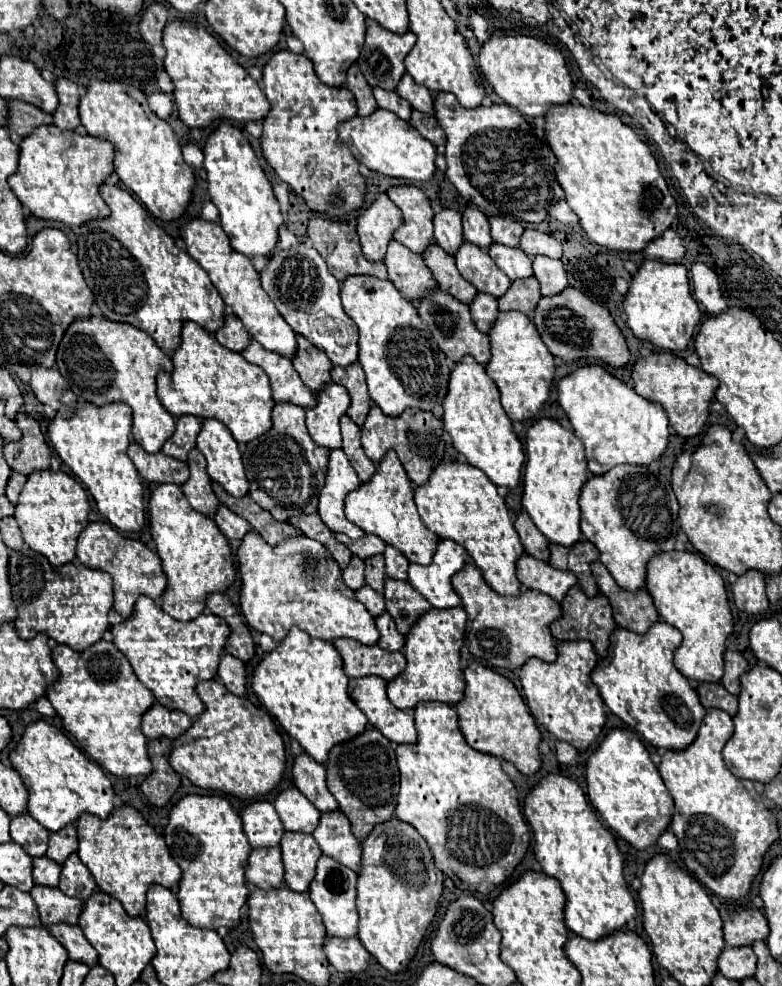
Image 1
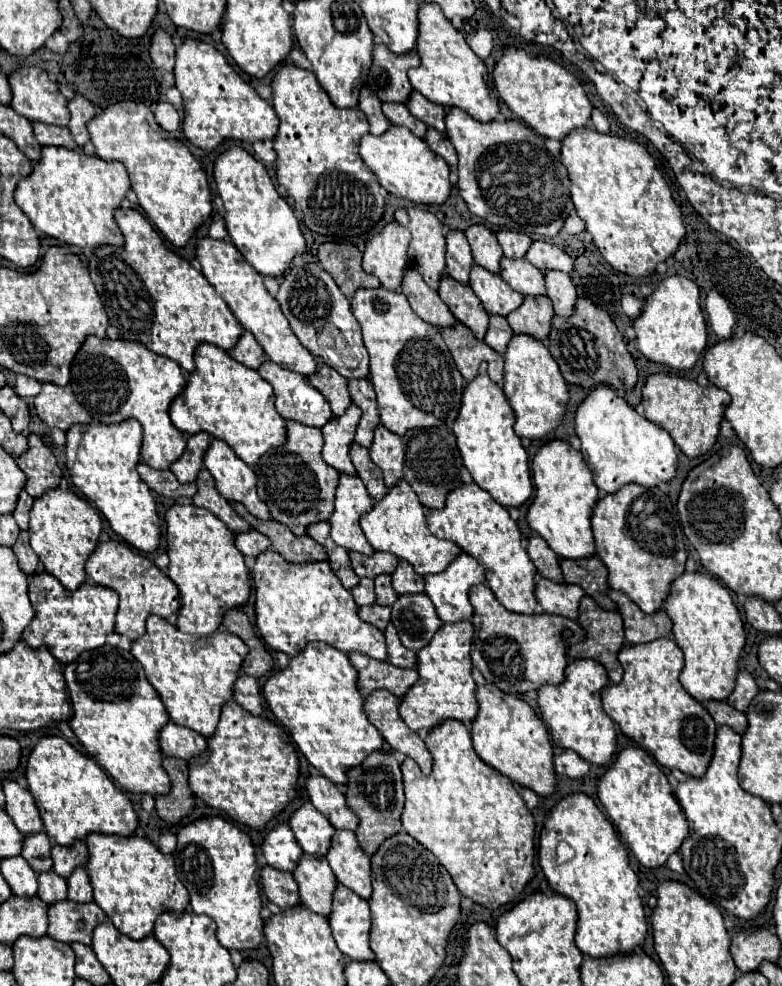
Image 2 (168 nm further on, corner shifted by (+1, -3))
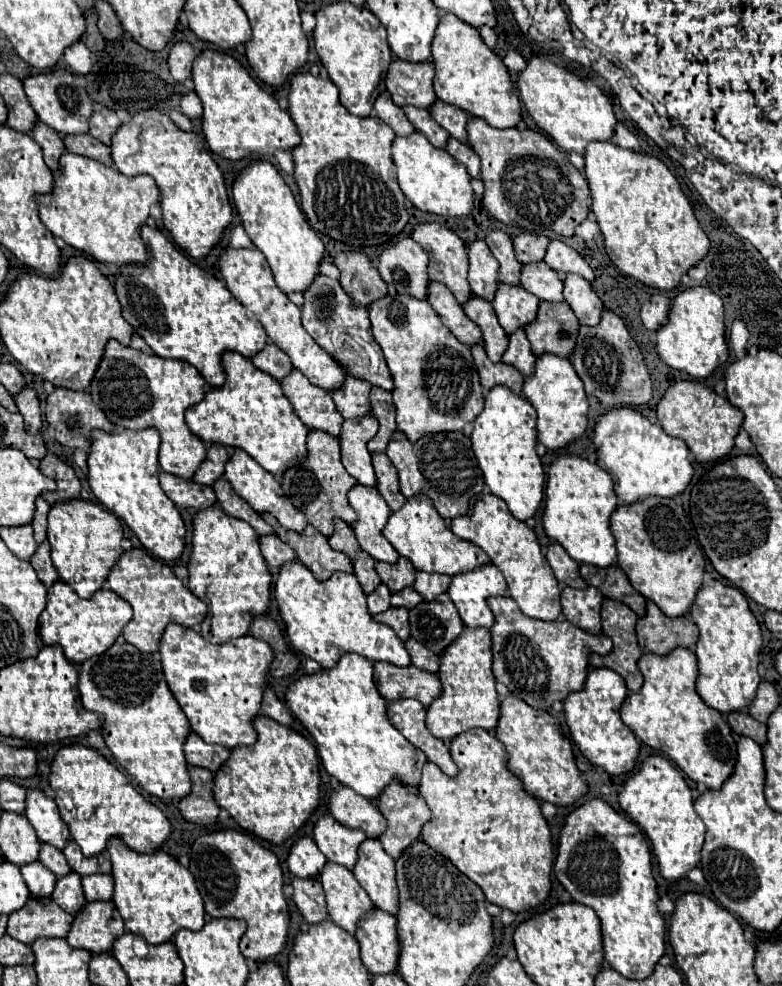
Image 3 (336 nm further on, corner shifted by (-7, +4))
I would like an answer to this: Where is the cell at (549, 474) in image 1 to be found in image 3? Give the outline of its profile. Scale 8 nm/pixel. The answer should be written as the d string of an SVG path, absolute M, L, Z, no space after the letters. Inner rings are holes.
M559 456L549 466L543 528L573 560L601 568L617 564L617 548L609 528L609 518L617 506L619 498L613 492L613 480L601 466L579 456Z

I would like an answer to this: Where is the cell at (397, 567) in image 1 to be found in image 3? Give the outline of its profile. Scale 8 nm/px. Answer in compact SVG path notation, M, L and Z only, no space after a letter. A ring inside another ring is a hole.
M417 572L417 578L415 578L415 590L427 600L427 602L433 602L439 594L447 592L449 590L449 584L451 584L451 578L443 576L443 574L419 574Z

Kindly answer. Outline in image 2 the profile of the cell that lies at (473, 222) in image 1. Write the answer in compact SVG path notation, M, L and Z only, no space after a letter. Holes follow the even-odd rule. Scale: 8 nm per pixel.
M471 225L465 231L465 235L467 235L467 241L471 245L475 263L497 273L499 271L499 259L503 257L503 251L499 249L495 233L485 225Z

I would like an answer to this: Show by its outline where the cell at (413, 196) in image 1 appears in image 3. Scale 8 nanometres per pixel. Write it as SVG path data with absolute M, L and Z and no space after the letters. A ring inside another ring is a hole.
M419 224L415 226L411 238L423 246L423 250L429 254L429 278L433 282L445 284L457 298L457 302L463 306L471 298L471 288L467 282L467 270L469 270L469 260L467 260L467 248L465 244L447 228L439 224Z

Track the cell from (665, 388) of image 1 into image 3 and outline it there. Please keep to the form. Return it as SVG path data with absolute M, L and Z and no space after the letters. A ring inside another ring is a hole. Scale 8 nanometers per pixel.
M679 380L669 386L667 394L657 404L657 418L661 428L673 436L685 440L697 462L721 462L735 448L735 436L743 424L743 412L729 404L729 400L717 396L711 388L697 380Z

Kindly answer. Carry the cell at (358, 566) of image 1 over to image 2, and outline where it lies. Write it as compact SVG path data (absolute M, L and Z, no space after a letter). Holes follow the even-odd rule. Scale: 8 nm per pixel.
M361 577L359 583L351 589L351 595L355 599L355 603L359 607L363 605L371 605L375 603L375 591L373 591L373 579L367 579L367 577Z

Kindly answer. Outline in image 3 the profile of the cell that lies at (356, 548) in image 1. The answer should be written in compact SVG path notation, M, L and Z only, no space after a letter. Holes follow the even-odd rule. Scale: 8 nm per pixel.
M399 558L399 562L395 566L391 566L387 562L383 562L383 564L377 562L375 568L379 570L379 576L391 594L401 592L403 588L413 586L413 582L415 582L415 568L411 566L411 562L407 562L407 558Z

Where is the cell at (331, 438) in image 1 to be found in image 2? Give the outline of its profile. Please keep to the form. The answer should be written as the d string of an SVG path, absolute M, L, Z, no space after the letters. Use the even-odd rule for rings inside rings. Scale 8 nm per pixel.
M349 405L341 417L331 417L329 423L321 427L325 445L323 445L323 459L335 467L337 471L355 473L355 467L349 459L349 445L355 437L355 427L359 423L359 407Z

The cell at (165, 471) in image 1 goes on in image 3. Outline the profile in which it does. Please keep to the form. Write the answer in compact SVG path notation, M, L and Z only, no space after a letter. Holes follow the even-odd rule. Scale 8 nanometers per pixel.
M161 472L161 488L179 508L191 508L193 512L211 508L217 496L211 486L199 486L197 482L183 482L183 478L171 478L171 474Z

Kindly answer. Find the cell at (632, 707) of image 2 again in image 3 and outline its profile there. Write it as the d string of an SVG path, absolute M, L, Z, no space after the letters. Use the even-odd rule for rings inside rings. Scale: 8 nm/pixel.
M675 648L667 656L657 654L645 654L639 660L639 670L645 678L643 688L635 694L629 694L621 708L623 722L633 730L633 734L643 740L647 746L669 758L673 764L677 764L693 782L703 782L711 790L721 790L725 780L733 774L733 768L737 764L737 742L731 734L731 728L727 726L727 720L723 714L711 710L697 694L695 680L697 680L697 658L689 648Z

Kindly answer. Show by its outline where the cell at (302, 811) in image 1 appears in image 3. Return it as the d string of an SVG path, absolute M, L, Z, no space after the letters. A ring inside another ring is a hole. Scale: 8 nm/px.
M325 814L315 824L313 838L329 862L353 870L357 864L357 848L367 836L361 830L345 828L331 814Z

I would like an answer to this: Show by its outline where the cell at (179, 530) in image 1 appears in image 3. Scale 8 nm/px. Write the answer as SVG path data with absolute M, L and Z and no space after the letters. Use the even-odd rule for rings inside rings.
M219 506L201 510L195 514L193 520L193 540L191 540L193 552L191 560L187 564L189 570L189 590L207 604L209 612L207 618L201 624L201 636L211 644L225 644L233 638L241 638L249 634L249 626L255 616L261 616L271 606L271 572L267 568L267 562L263 562L261 550L259 550L259 534L243 520L227 516Z

